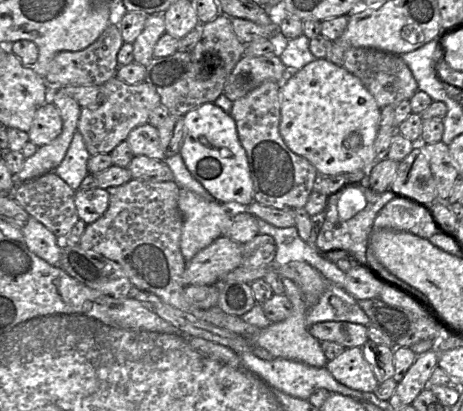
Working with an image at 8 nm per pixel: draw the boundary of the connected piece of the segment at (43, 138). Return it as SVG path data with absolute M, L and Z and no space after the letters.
M51 102L41 106L33 119L32 126L28 132L29 141L37 147L50 144L63 129L63 121L59 109Z

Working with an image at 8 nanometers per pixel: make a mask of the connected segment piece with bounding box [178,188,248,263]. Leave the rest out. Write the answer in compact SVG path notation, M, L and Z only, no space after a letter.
M180 188L178 207L183 216L180 247L182 255L187 263L198 252L208 247L217 238L225 236L225 233L230 226L232 216L235 216L238 212L248 212L248 205L208 201L185 188Z

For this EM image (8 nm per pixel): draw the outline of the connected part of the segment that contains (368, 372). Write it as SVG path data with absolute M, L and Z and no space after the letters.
M361 347L346 348L335 359L328 361L326 368L336 380L355 390L374 392L380 384Z

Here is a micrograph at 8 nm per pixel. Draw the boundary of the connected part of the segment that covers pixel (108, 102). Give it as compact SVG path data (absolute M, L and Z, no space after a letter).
M117 77L103 84L103 102L98 106L82 108L77 130L83 136L91 156L110 154L136 127L148 123L151 111L161 105L159 94L146 82L129 85Z

